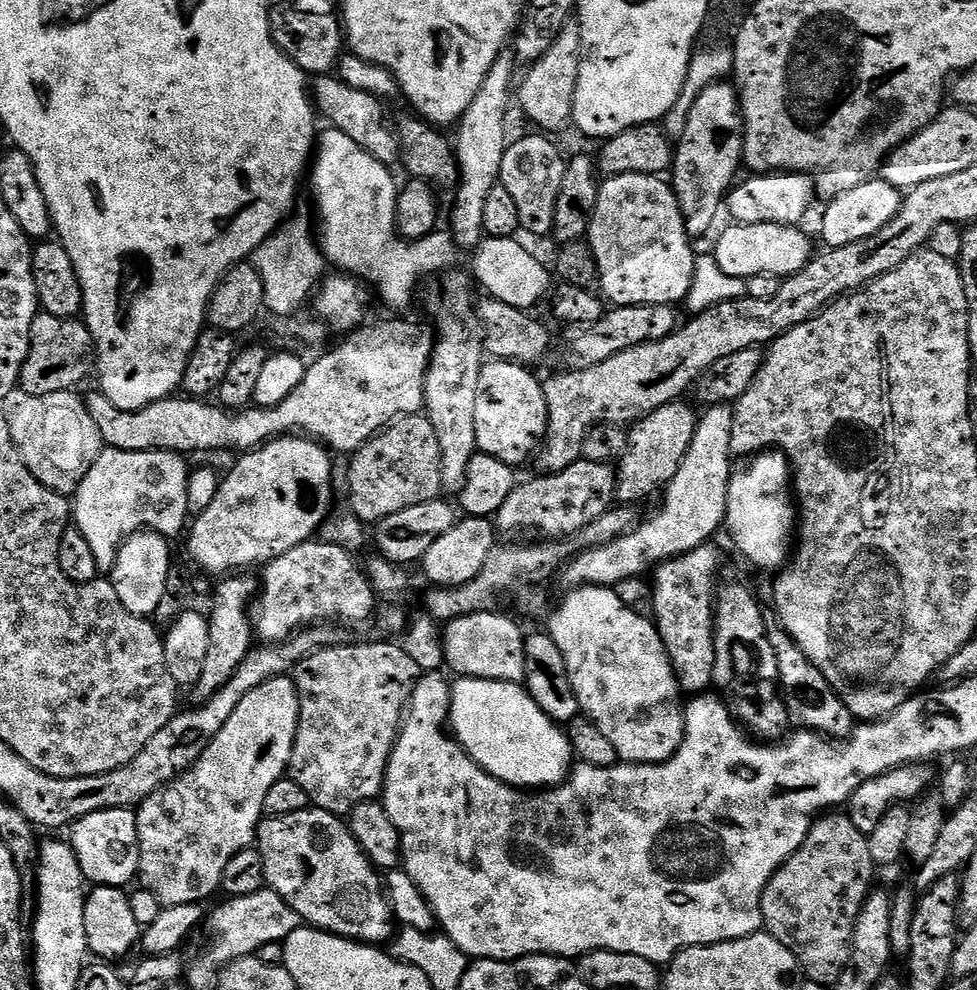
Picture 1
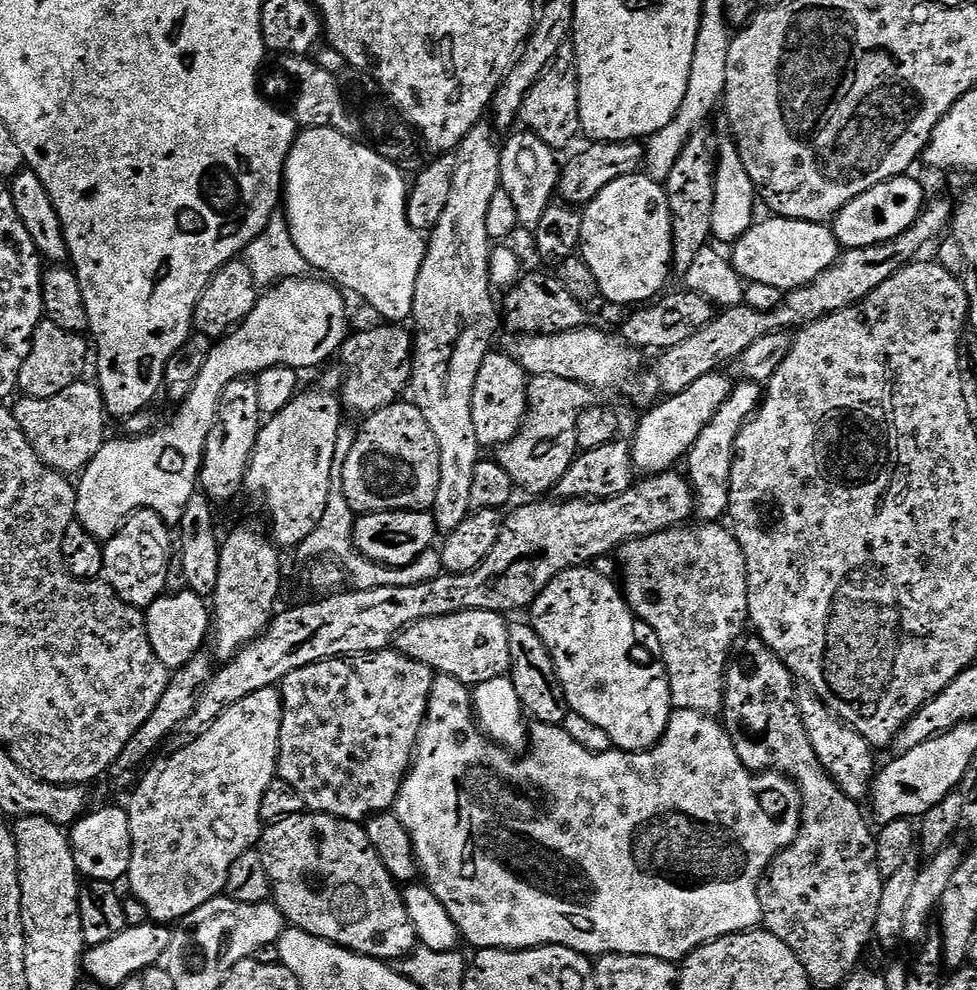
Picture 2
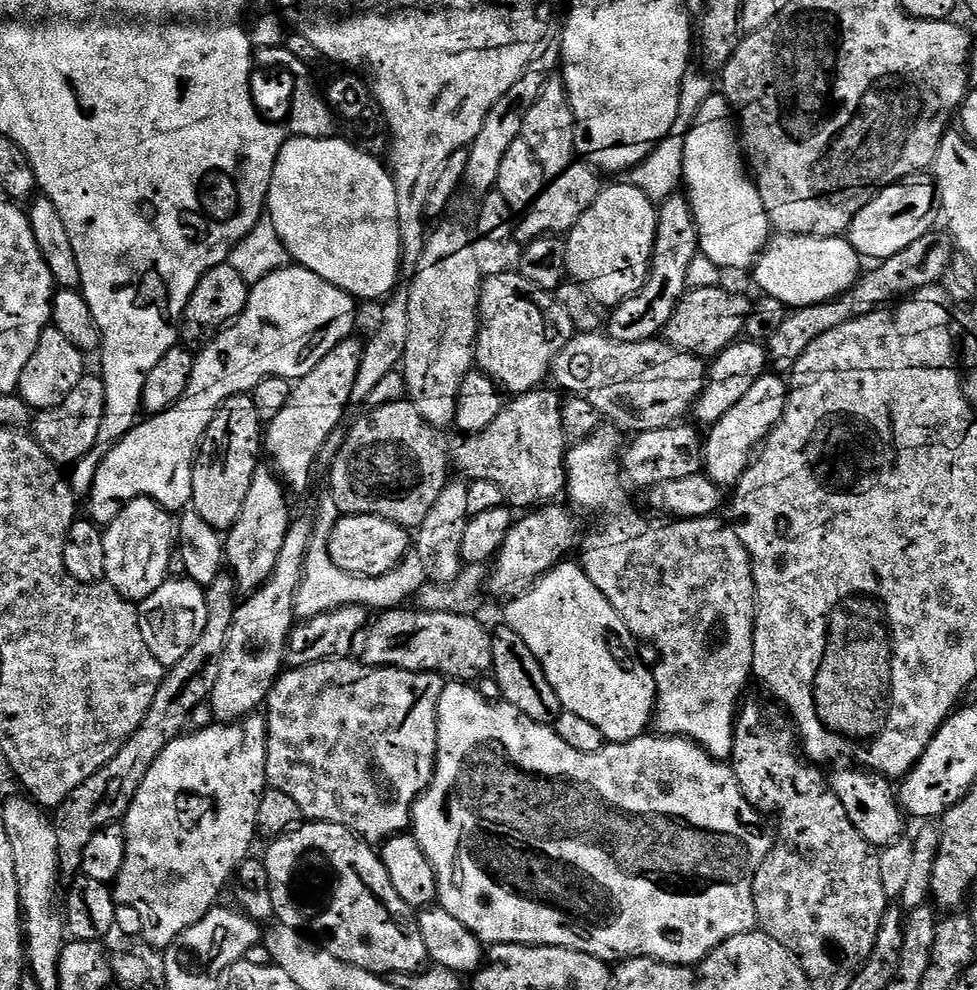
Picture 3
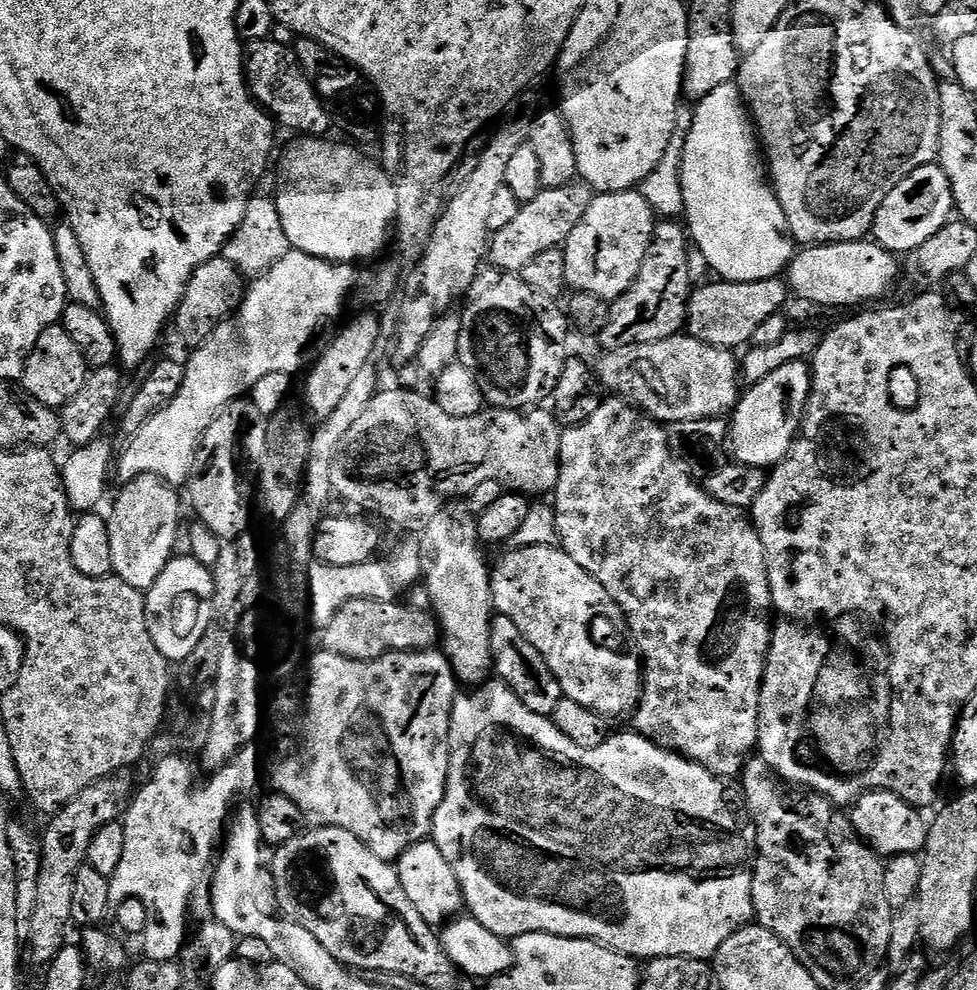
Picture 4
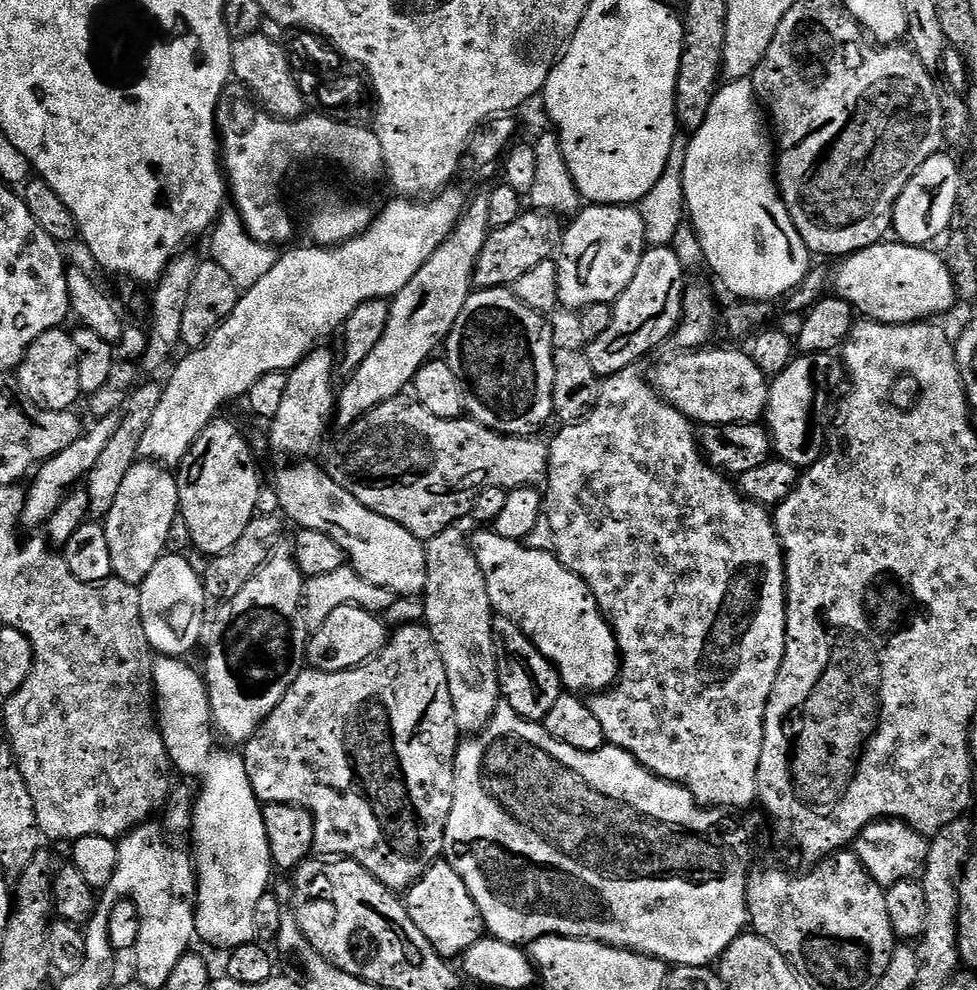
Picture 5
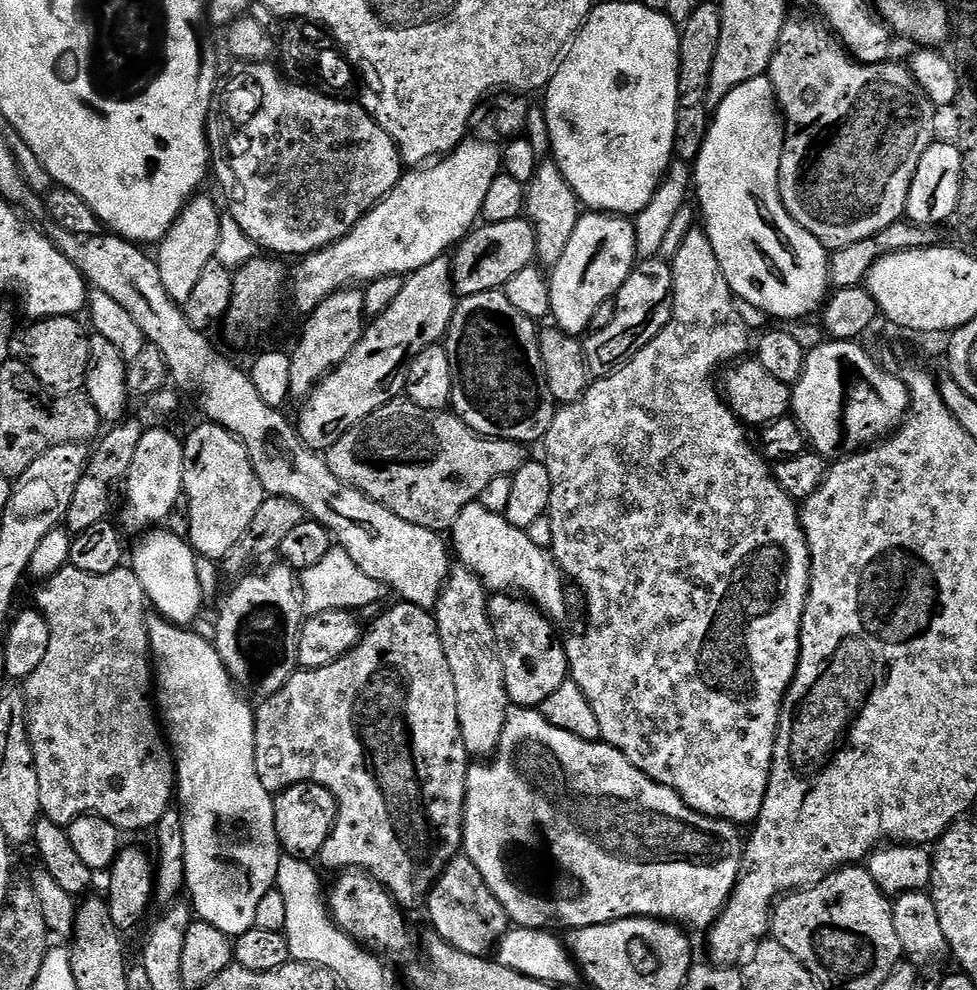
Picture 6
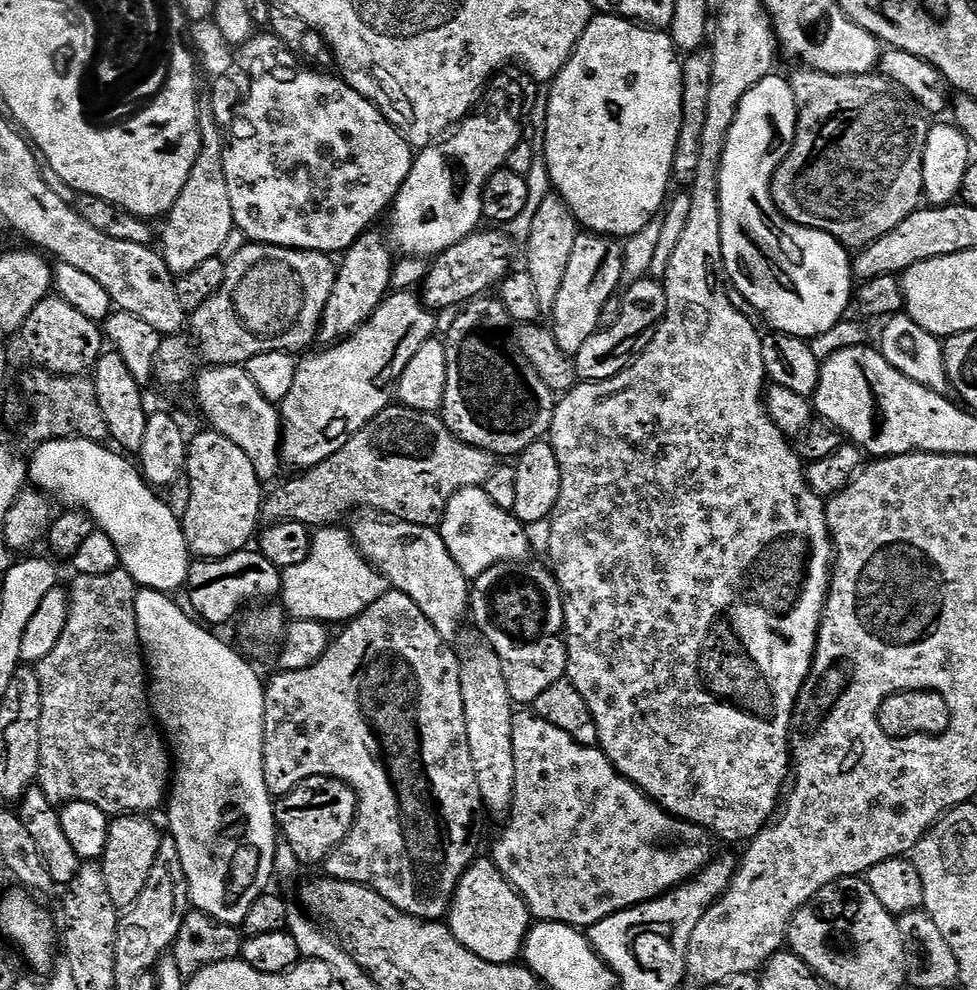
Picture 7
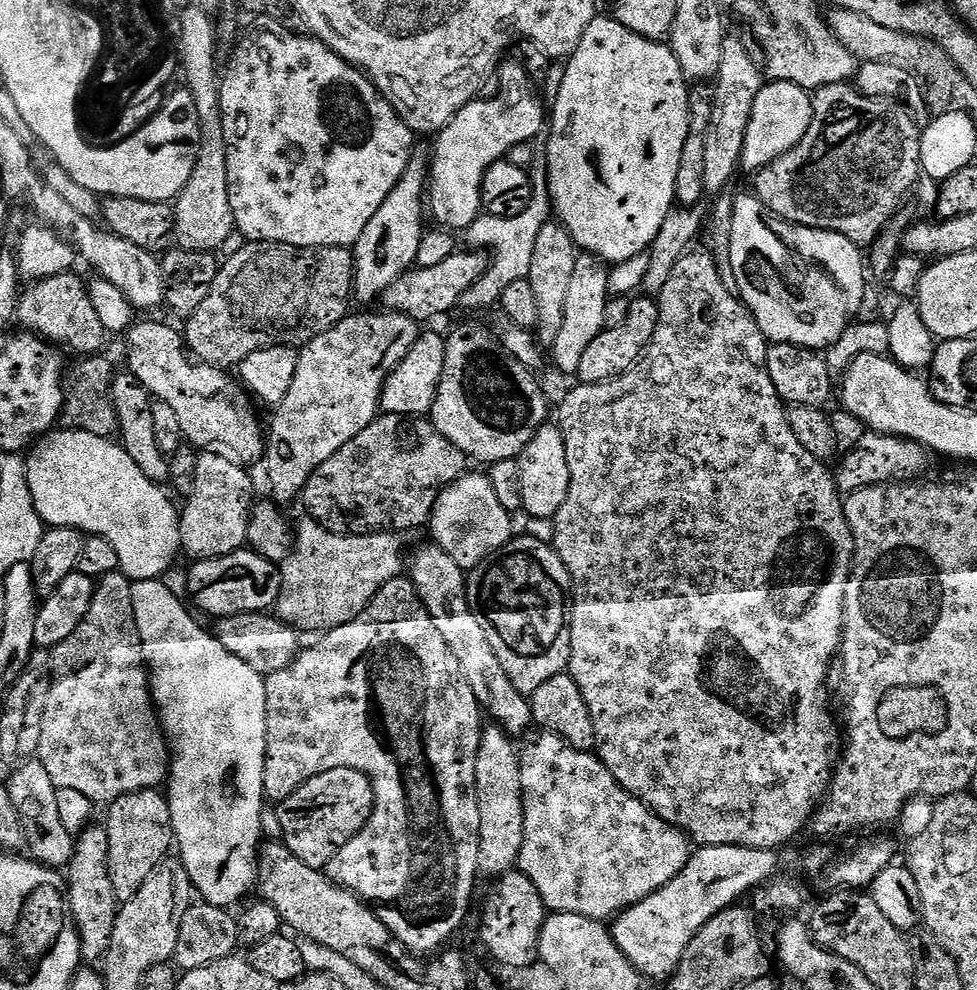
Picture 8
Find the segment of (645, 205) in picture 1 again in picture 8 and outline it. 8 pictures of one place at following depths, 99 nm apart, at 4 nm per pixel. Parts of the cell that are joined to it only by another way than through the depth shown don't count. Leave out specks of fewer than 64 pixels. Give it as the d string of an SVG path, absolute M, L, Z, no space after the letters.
M587 254L577 255L574 262L574 274L570 274L570 283L566 293L566 311L562 318L562 330L558 330L558 338L554 338L554 342L550 346L550 360L556 363L556 368L560 372L565 372L570 378L576 376L578 366L582 363L582 354L586 354L586 350L590 346L590 342L594 342L594 338L598 338L598 334L604 331L604 319L606 318L606 302L610 299L608 291L608 274L609 269L604 261L597 256L589 256Z

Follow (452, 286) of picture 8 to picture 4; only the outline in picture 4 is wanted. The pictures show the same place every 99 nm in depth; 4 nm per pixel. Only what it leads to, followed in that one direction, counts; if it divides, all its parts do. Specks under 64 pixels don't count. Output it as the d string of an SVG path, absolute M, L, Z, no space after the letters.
M573 182L566 188L541 188L530 202L520 205L518 215L503 230L491 233L488 256L501 272L523 273L525 266L545 250L563 246L574 234L574 226L582 222L582 214L590 210L594 190L589 184Z

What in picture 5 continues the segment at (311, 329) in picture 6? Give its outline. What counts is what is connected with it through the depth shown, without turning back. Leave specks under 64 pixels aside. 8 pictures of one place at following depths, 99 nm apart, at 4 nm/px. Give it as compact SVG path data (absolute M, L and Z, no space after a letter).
M317 346L312 349L311 352L308 353L307 356L305 356L304 360L302 362L298 362L296 365L294 365L292 368L288 369L288 377L286 378L286 390L284 391L284 395L282 397L282 402L280 403L278 414L274 414L274 418L270 422L270 427L272 428L268 432L268 436L270 439L273 440L274 443L277 444L278 447L281 448L282 451L285 452L286 455L292 456L288 458L308 458L311 456L308 456L311 454L312 451L315 450L316 447L320 444L320 439L324 436L324 431L328 428L328 420L330 424L330 419L333 417L334 409L336 407L337 397L334 395L334 388L332 392L332 379L336 376L336 368L338 372L338 356L336 353L336 356L334 353L331 352L330 349L324 348L328 346Z

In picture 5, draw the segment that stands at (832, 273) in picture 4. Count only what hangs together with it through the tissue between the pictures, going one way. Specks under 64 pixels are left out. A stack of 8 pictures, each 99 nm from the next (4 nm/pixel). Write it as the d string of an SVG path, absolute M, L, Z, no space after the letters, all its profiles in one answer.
M881 242L879 244L875 244L874 246L870 246L869 248L863 248L860 252L854 252L850 256L843 257L839 261L840 269L835 269L834 272L834 292L835 295L841 296L843 300L848 301L849 304L852 305L853 309L857 313L863 314L869 320L877 320L878 322L882 322L883 324L908 324L915 322L928 322L933 318L940 318L940 315L943 312L948 312L952 308L952 303L955 300L958 300L958 293L956 287L954 286L954 282L952 281L952 271L948 268L948 261L945 259L943 255L940 256L936 252L931 252L933 249L928 246L921 246L919 244L901 244L899 242L891 242L892 244L888 244L889 242Z

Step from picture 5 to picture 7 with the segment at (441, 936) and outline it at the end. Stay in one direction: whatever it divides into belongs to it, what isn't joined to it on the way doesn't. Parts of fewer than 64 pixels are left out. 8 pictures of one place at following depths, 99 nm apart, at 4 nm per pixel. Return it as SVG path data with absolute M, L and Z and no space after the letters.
M477 858L458 882L446 923L454 938L458 938L458 942L462 942L470 954L478 954L478 958L486 958L486 962L515 964L521 959L524 939L528 937L534 917L495 862L490 858Z

